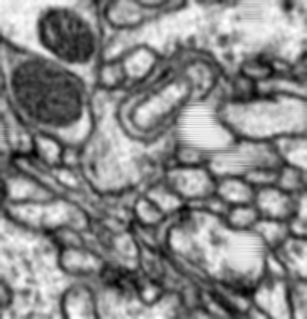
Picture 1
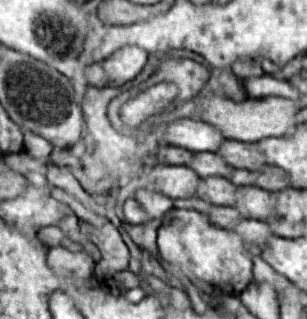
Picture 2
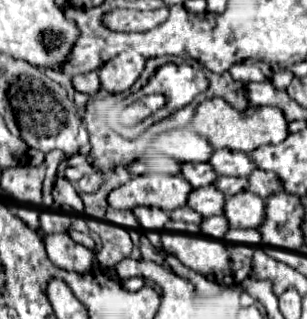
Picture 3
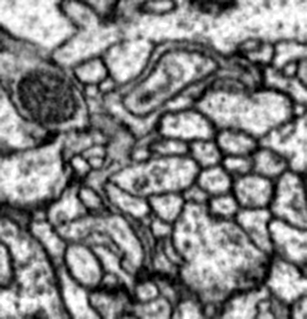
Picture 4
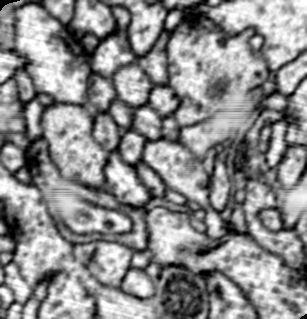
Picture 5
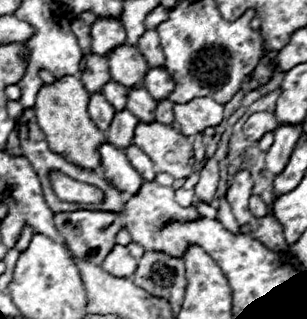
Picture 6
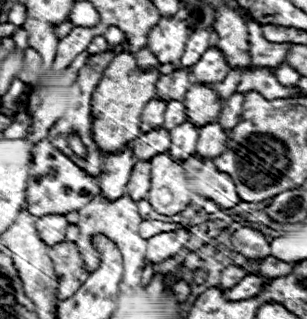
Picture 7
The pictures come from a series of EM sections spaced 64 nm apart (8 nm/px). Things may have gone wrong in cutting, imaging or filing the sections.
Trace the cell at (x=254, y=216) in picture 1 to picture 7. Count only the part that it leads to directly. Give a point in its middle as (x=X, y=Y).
(x=212, y=141)

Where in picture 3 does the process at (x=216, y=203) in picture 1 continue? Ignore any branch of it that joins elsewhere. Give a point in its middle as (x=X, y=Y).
(x=185, y=214)

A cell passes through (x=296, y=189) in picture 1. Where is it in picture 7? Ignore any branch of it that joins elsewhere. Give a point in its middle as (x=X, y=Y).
(x=172, y=86)

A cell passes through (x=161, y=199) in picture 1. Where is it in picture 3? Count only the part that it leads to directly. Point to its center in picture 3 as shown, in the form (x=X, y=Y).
(x=152, y=220)

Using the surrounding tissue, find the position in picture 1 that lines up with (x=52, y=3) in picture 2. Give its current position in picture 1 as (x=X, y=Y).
(x=60, y=4)

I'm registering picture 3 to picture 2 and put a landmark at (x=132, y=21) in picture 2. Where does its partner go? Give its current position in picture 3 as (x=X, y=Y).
(x=131, y=29)

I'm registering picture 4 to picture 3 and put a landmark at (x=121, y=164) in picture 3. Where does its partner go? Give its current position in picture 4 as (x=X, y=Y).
(x=135, y=152)

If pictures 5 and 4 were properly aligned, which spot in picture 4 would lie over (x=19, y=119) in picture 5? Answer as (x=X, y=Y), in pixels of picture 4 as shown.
(x=288, y=79)

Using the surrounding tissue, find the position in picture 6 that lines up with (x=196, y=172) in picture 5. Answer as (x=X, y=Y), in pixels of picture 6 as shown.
(x=183, y=150)

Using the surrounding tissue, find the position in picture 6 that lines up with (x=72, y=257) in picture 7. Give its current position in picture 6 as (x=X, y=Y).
(x=157, y=271)

